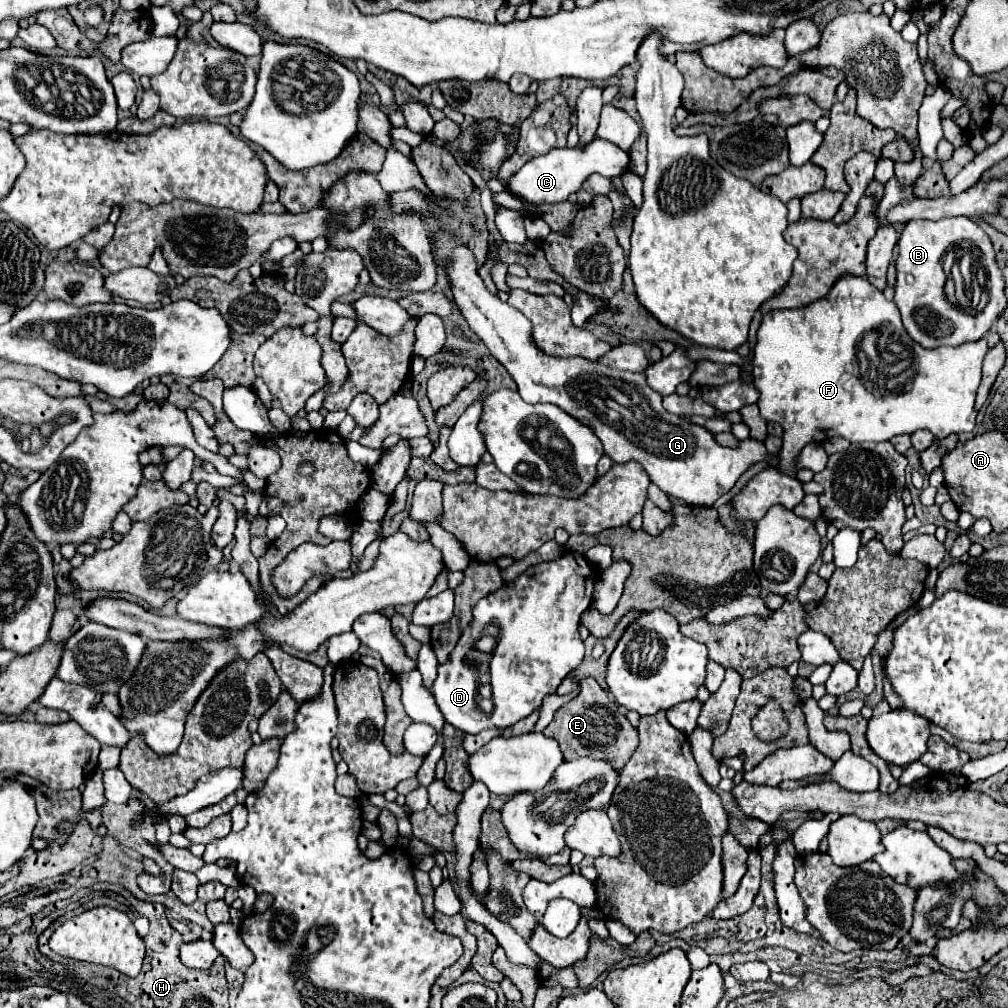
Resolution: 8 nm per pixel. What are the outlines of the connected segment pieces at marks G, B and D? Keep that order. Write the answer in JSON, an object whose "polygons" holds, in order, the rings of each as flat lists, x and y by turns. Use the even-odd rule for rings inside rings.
{"polygons":[[[440,231,436,235,436,261,444,263,452,281,452,295,456,305,460,307,462,315,466,317,466,321,470,323,470,327,478,333,478,337,488,345,488,349,492,351,492,355,508,369,508,373,514,377,516,385,518,385,518,393,526,403,554,403,558,407,562,407,566,413,570,413,572,417,580,419,582,423,590,425,592,431,600,437,600,441,604,443,604,453,610,455,614,459,614,463,626,463,630,459,638,461,646,473,650,475,652,483,656,483,666,495,672,495,676,499,686,501,688,505,696,505,696,507,710,507,720,495,728,493,734,483,738,481,738,477,754,463,768,459,764,441,758,439,746,439,740,443,738,449,730,449,730,447,722,447,716,439,714,433,710,433,706,427,694,425,678,415,670,415,664,407,662,407,662,397,656,393,656,401,644,401,644,399,654,399,654,393,650,391,650,387,646,385,646,379,642,373,624,373,582,357,550,357,544,355,542,351,536,349,536,345,530,339,530,321,514,307,510,307,508,303,500,301,496,295,492,295,480,275,478,275,478,267,474,261,474,255,470,253,468,247,464,247,456,237,452,237,446,231]],[[952,217,952,219,940,219,940,221,908,221,902,229,902,239,897,243,896,271,896,295,894,303,898,305,902,313,902,323,908,335,920,343,926,349,936,349,940,345,958,347,968,341,978,341,984,337,984,333,990,329,994,319,1002,313,1006,307,1004,297,1004,279,1002,271,998,269,995,260,995,251,988,235,978,227,976,221,970,217],[962,241,972,241,982,251,984,267,988,271,987,290,990,300,978,315,964,315,958,313,944,295,944,271,940,257,944,251,952,245,958,245]],[[566,553,558,561,528,567,518,579,504,583,502,589,480,599,474,607,474,619,464,629,448,661,440,665,432,685,438,709,456,729,476,735,490,727,510,727,528,717,542,705,548,693,554,693,560,681,584,659,584,643,578,635,582,611,592,603,598,569,582,553]]]}

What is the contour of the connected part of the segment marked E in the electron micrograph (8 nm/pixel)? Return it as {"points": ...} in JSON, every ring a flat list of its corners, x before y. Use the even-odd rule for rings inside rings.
{"points":[[592,677,582,679,580,693,556,711,552,723,546,727,546,737,554,737,560,743,566,761,584,755,606,759,614,765,616,771,626,765,630,753,634,753,634,749,638,747,638,731,630,725,626,715,622,715,620,705,612,699,612,695,604,691]]}

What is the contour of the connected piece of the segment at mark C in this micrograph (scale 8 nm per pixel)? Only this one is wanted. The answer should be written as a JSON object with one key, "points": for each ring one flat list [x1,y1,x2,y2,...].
{"points":[[594,139,586,149,574,147,562,147,562,149,552,149,546,155,534,157,530,159,526,165,522,165,520,171,516,171,508,181,506,181,506,189,528,201,534,205,542,205,542,203,562,203,568,199,570,193,580,191,582,183,592,175,592,173,600,173,608,179,612,177,620,177,626,169,628,169,628,153,624,153,620,147,616,147,610,141,604,139]]}

